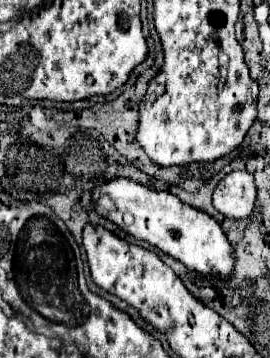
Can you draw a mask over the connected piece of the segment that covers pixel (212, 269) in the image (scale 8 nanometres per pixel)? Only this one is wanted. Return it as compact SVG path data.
M116 178L104 186L98 186L92 194L106 194L102 198L102 206L98 206L98 212L102 212L108 220L118 224L124 232L132 234L134 238L144 240L150 246L156 246L164 254L170 254L186 268L196 270L202 276L220 274L228 278L232 274L236 264L236 252L228 244L220 224L206 212L180 202L170 192L150 190L126 178Z

